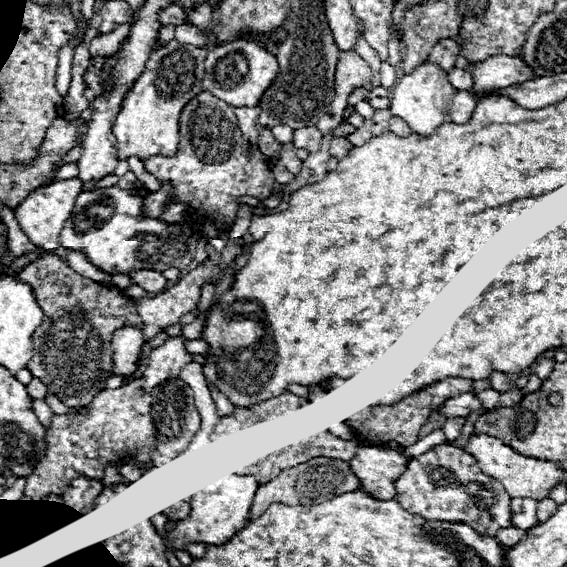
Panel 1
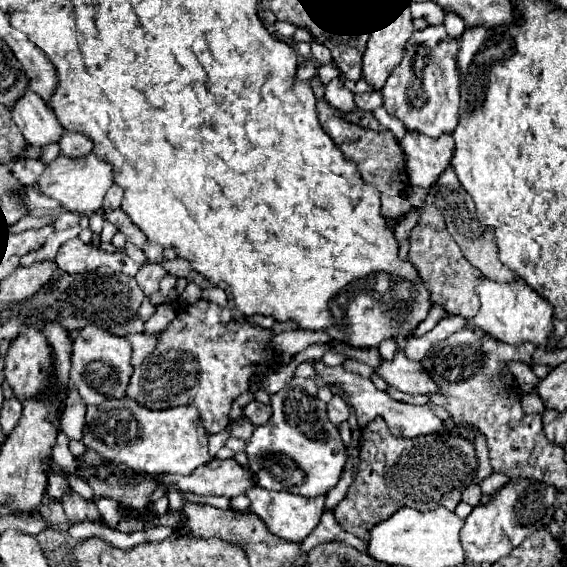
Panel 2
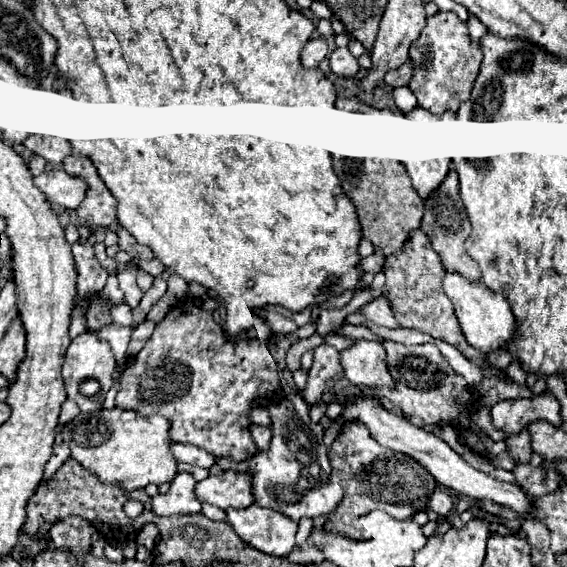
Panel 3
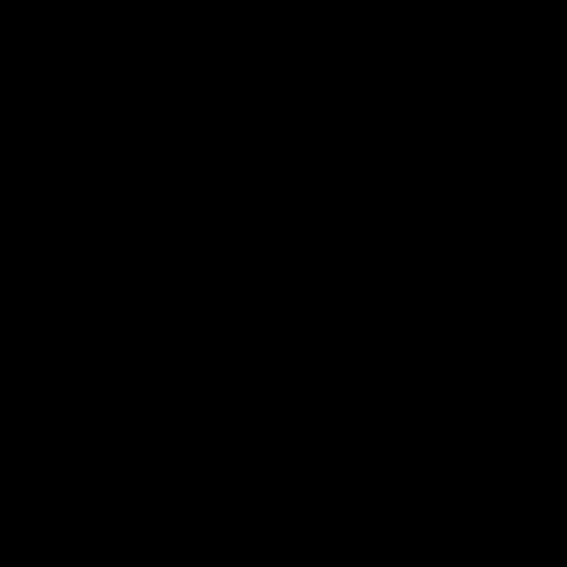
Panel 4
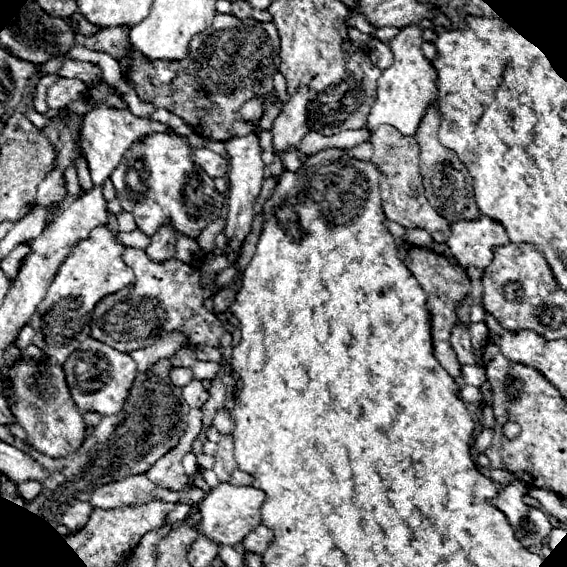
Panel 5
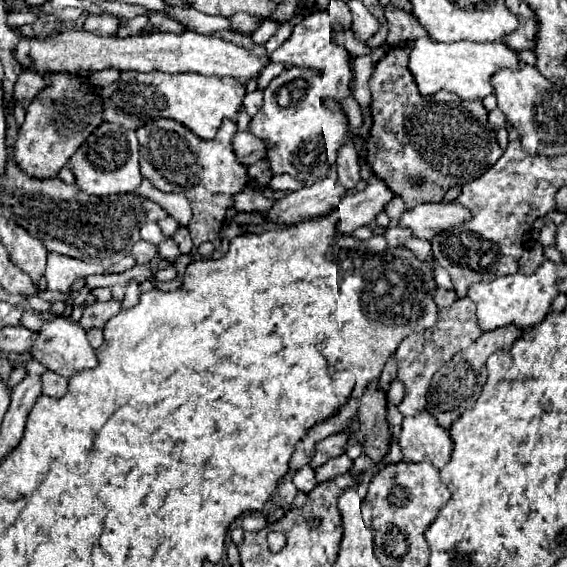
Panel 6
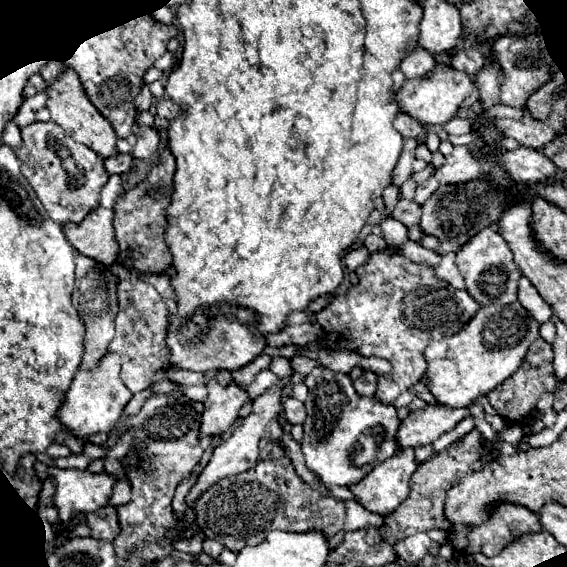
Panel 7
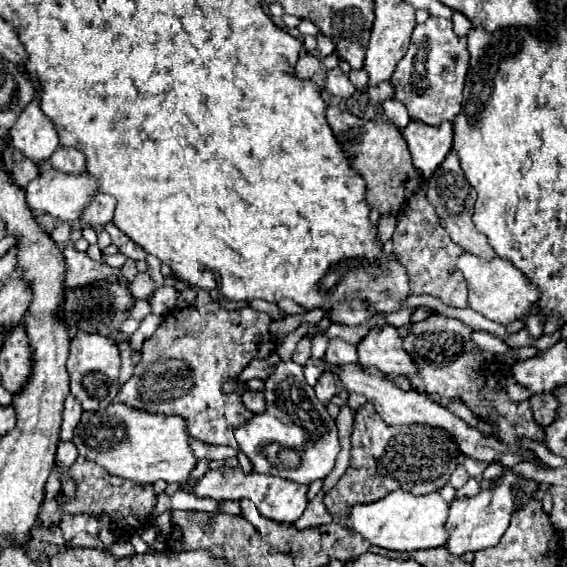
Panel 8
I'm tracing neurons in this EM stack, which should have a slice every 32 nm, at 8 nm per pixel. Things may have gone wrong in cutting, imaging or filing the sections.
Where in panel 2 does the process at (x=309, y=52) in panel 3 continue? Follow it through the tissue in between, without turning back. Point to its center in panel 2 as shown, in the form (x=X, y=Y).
(x=306, y=72)

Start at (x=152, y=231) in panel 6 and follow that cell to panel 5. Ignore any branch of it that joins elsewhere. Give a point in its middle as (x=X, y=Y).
(x=179, y=376)

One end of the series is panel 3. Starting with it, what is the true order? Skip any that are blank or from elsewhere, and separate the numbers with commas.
3, 8, 7, 2, 1, 5, 6

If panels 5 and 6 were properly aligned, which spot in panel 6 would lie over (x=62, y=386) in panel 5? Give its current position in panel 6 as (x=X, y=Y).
(x=79, y=135)

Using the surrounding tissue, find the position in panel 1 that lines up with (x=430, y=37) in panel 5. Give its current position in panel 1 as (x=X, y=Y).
(x=188, y=560)

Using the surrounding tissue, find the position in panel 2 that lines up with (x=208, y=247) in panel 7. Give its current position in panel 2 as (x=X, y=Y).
(x=343, y=221)

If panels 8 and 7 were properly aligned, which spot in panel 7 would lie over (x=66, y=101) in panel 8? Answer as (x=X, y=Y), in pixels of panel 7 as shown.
(x=395, y=13)

